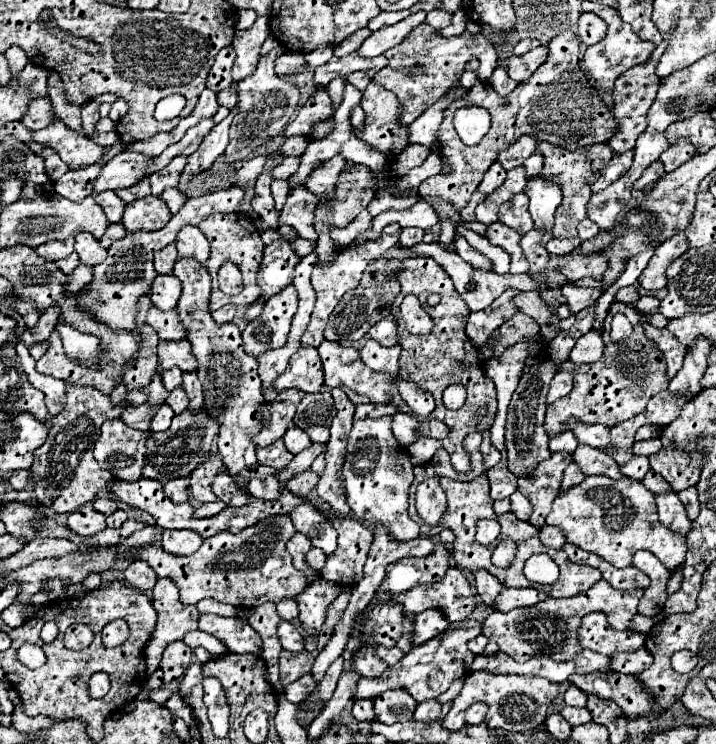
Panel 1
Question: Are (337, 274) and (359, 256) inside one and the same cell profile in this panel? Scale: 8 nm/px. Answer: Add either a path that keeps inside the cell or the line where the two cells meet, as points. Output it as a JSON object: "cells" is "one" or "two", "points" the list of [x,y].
{"cells":"one","points":[[336,273]]}

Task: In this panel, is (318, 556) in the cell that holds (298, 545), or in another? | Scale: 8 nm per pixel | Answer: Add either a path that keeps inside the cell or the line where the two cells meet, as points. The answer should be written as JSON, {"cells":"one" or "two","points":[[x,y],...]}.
{"cells":"two","points":[[313,547],[313,549],[310,549],[310,551],[308,551],[308,554],[305,556],[305,560],[306,563],[314,571],[319,572]]}

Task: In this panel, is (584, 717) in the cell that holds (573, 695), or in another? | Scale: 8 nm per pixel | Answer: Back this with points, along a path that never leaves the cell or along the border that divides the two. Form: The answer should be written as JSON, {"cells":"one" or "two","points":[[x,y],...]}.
{"cells":"two","points":[[566,705],[579,708],[586,707]]}

